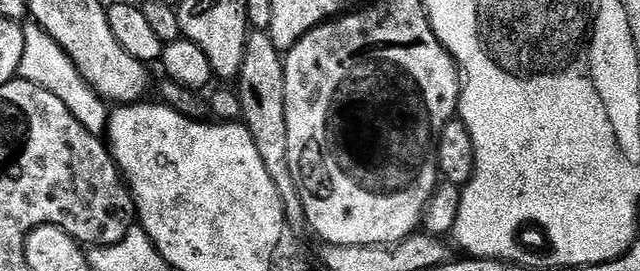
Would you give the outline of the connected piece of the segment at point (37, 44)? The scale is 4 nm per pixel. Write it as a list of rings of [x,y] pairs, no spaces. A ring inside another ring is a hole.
[[[36,22],[26,23],[24,29],[25,45],[20,79],[35,82],[43,86],[43,90],[51,90],[51,94],[55,94],[55,98],[59,98],[59,102],[63,102],[63,106],[67,106],[67,110],[75,114],[75,118],[88,132],[104,133],[109,122],[110,105],[79,74],[75,62],[71,62],[71,58],[59,46],[59,42],[55,42],[55,38],[48,36]]]

